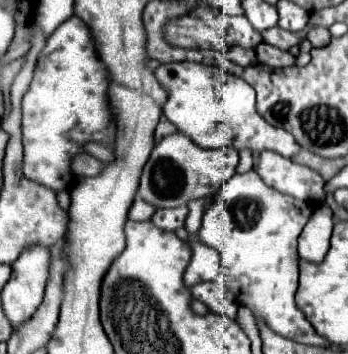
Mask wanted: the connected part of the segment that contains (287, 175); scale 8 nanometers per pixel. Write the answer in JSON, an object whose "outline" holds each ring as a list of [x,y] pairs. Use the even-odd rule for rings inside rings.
{"outline":[[[265,150],[261,152],[257,164],[257,174],[263,178],[265,184],[271,188],[277,188],[283,194],[289,194],[293,198],[305,200],[305,202],[323,202],[325,200],[325,180],[319,172],[295,164],[289,158],[283,158],[277,152]]]}

